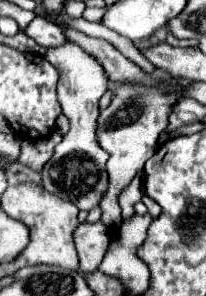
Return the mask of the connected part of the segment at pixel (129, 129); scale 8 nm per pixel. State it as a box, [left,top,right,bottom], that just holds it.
[97,84,177,228]

